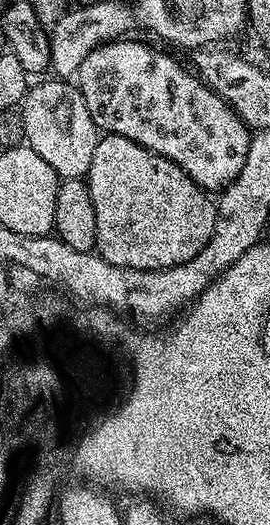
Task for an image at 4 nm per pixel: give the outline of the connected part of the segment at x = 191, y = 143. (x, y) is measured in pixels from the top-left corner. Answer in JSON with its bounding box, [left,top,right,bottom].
[76,39,252,192]

